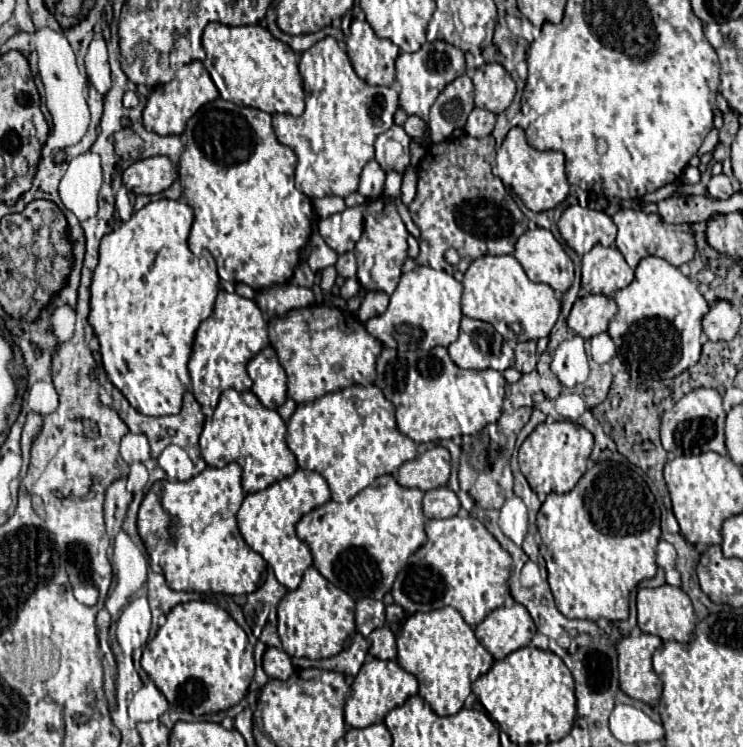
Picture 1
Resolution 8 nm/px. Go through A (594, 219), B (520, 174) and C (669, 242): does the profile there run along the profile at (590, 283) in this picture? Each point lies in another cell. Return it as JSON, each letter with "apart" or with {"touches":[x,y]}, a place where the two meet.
{"A":{"touches":[597,244]},"B":"apart","C":{"touches":[624,258]}}

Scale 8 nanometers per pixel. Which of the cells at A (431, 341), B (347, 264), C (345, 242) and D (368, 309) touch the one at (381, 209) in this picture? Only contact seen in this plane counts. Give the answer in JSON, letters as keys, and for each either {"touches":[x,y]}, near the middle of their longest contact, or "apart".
{"A":{"touches":[396,285]},"B":{"touches":[356,263]},"C":{"touches":[363,226]},"D":{"touches":[381,291]}}

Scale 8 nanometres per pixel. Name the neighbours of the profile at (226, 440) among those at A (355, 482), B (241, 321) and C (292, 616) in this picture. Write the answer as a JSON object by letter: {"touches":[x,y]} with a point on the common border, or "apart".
{"A":{"touches":[288,446]},"B":{"touches":[216,404]},"C":"apart"}

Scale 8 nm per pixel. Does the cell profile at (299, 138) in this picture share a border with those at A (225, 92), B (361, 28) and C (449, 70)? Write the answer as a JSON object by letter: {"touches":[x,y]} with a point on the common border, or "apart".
{"A":{"touches":[303,91]},"B":{"touches":[359,76]},"C":{"touches":[397,96]}}

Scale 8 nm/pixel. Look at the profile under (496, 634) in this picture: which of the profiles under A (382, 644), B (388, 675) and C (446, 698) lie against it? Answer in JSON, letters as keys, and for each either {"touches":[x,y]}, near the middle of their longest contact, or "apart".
{"A":"apart","B":"apart","C":{"touches":[482,644]}}

